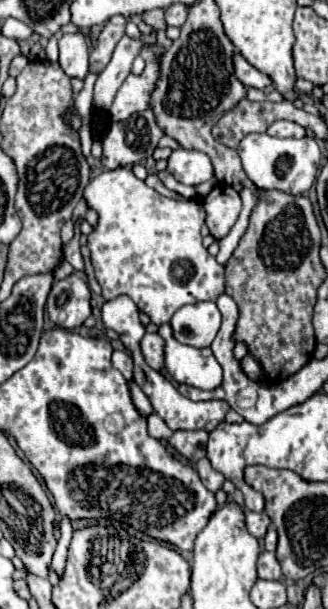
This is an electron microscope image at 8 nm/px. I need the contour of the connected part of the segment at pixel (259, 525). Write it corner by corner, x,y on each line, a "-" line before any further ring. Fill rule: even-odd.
246,511
246,527
248,527
248,531
250,531
254,537
262,539
262,537
266,535
268,527
270,527
270,517
268,517
264,511
262,511
262,513

